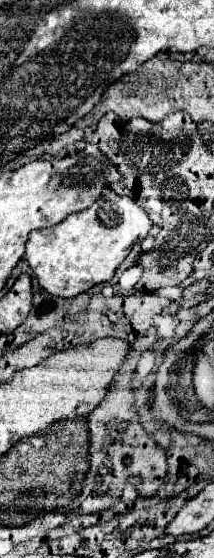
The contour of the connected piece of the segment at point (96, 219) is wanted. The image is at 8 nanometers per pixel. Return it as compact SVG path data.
M106 191L92 207L70 213L54 227L32 231L24 259L32 267L38 285L44 291L56 297L76 297L94 285L110 281L132 247L148 235L150 227L152 221L140 205L136 205L130 197Z

